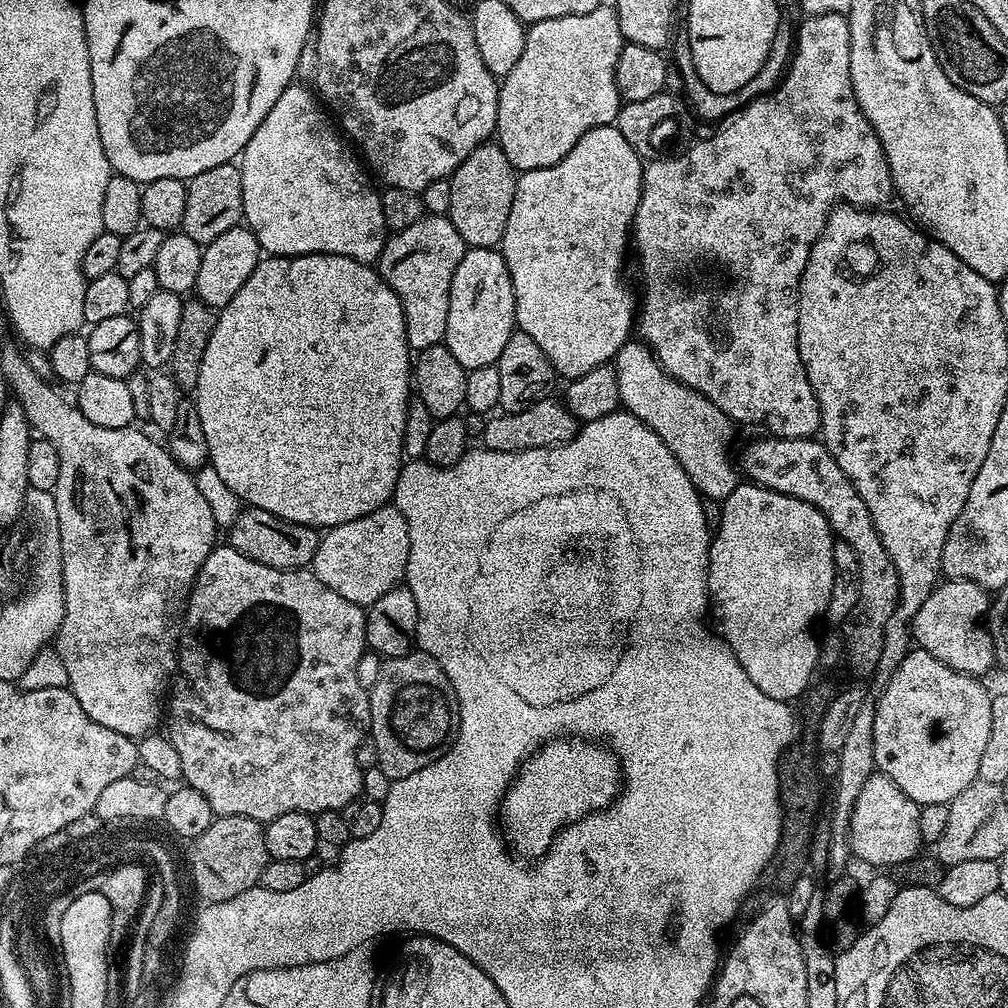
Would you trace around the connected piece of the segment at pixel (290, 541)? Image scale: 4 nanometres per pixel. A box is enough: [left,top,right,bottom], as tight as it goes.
[226,506,321,572]

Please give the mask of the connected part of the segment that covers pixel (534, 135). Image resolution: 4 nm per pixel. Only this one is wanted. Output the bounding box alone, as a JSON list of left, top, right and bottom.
[494,6,625,173]

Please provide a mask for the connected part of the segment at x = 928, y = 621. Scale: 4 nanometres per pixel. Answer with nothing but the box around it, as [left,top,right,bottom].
[912,579,996,677]

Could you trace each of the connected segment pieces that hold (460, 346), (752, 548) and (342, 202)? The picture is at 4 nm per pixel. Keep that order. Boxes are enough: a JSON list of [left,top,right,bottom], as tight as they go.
[[444,248,516,369],[708,482,838,702],[238,82,390,265]]

